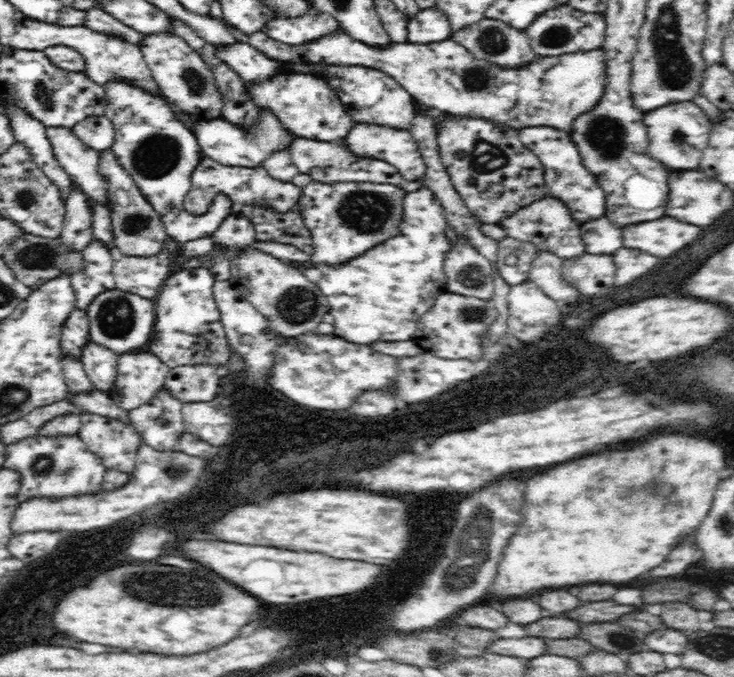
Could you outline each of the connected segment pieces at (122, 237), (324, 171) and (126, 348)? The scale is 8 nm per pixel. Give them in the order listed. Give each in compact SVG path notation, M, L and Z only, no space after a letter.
M108 150L100 151L100 164L98 166L100 173L108 179L108 197L110 197L111 211L111 223L112 231L114 231L114 247L118 247L122 254L125 256L156 256L162 252L164 248L164 240L168 238L168 234L165 233L165 228L160 219L160 215L156 213L153 206L146 200L146 197L140 192L140 189L136 186L134 179L118 164L115 154Z
M296 138L288 148L292 162L302 174L312 177L312 180L322 183L335 182L374 182L388 183L402 187L406 192L420 190L424 184L421 179L408 181L400 175L400 171L394 165L376 158L360 157L341 142L320 142Z
M112 288L98 294L85 311L90 321L92 342L109 348L117 355L144 350L146 344L150 342L154 331L154 320L156 320L154 300Z

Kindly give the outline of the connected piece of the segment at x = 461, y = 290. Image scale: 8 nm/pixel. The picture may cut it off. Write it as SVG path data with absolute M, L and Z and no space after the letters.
M448 231L452 250L446 254L446 289L454 294L480 300L493 298L493 268L490 261L459 234Z

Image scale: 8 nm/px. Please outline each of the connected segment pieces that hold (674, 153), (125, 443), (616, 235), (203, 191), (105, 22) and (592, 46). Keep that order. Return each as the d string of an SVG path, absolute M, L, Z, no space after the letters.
M678 102L643 116L646 118L642 122L648 126L648 154L652 158L674 170L694 170L698 166L702 150L708 146L712 128L712 122L702 108L698 108L694 102Z
M88 412L80 414L80 423L79 437L107 470L130 475L136 464L138 447L143 443L133 425Z
M606 216L584 224L580 223L580 229L586 253L612 255L623 246L620 227L612 224Z
M201 151L199 163L191 176L192 188L184 199L184 209L192 215L202 215L209 212L210 205L216 196L225 194L233 202L234 207L271 206L276 213L289 214L292 208L298 210L298 200L302 189L292 182L282 182L271 177L264 167L244 168L226 166L212 160Z
M95 7L92 10L86 10L84 26L107 35L116 35L135 45L140 44L142 38L144 38L141 32L126 26L112 15L102 11L101 8Z
M569 4L546 10L548 14L540 14L528 28L526 34L532 42L532 50L540 56L560 56L562 54L581 53L600 49L606 38L606 21L602 14L581 12Z

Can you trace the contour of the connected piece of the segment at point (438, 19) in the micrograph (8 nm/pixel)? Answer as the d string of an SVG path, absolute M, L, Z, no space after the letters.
M422 9L408 20L408 42L428 44L450 39L452 36L448 15L440 9Z

